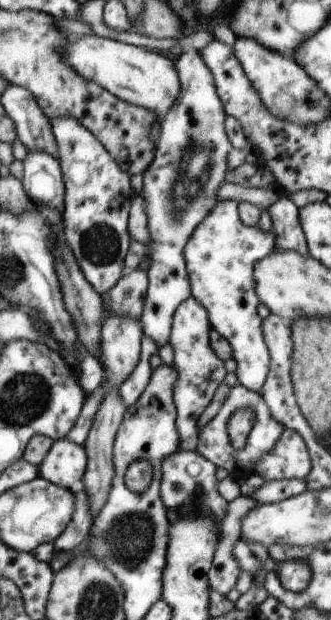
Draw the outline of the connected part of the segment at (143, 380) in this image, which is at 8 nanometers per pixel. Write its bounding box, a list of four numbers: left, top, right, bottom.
[119,337,157,407]

